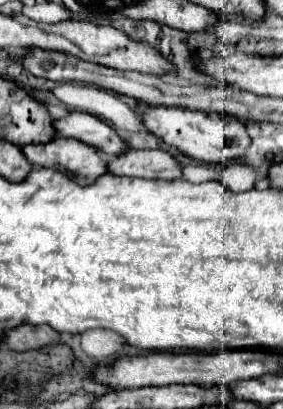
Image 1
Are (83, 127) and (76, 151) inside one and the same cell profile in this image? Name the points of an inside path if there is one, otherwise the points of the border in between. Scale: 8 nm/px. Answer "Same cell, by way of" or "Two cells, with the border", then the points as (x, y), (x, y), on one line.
Two cells, with the border (57, 136), (77, 139), (81, 143), (88, 143), (91, 147), (96, 147), (104, 158), (110, 160)

